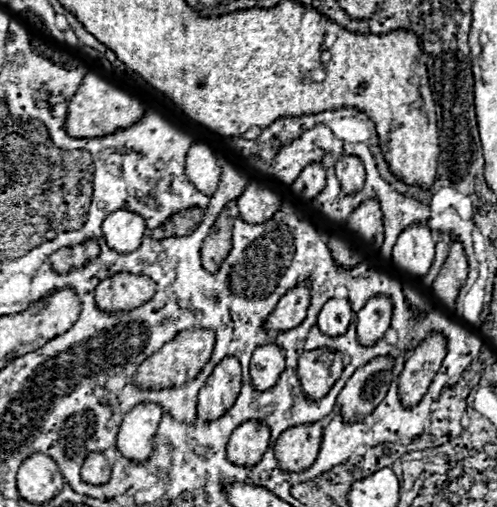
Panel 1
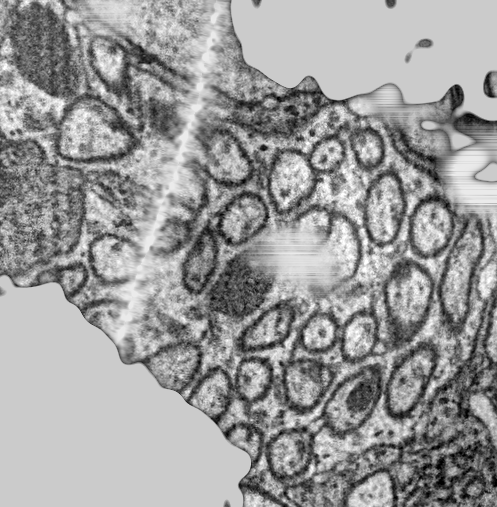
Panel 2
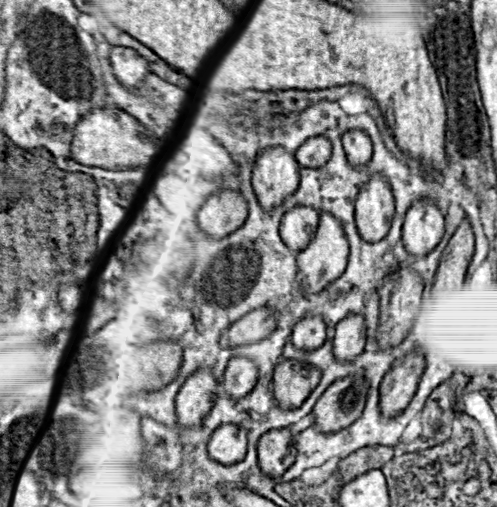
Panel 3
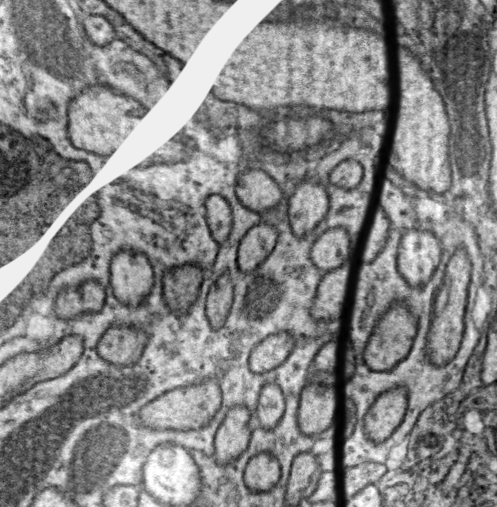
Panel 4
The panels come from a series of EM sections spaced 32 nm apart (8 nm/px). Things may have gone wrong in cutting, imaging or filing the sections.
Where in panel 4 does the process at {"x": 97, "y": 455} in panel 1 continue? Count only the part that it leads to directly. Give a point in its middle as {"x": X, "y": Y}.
{"x": 121, "y": 504}

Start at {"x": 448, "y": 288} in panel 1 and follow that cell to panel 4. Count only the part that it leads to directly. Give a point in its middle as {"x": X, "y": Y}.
{"x": 449, "y": 306}

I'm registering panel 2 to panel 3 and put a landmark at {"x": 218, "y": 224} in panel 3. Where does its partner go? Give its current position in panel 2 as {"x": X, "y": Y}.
{"x": 237, "y": 232}

